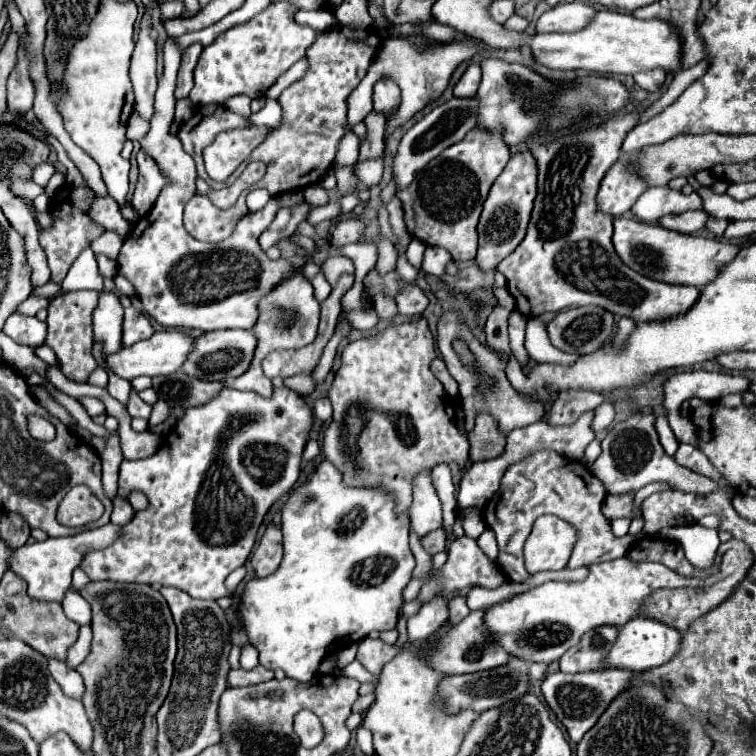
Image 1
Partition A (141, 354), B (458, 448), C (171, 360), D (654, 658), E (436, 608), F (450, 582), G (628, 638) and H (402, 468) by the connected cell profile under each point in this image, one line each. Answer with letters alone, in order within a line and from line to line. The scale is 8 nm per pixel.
A C
B H
D G
E
F

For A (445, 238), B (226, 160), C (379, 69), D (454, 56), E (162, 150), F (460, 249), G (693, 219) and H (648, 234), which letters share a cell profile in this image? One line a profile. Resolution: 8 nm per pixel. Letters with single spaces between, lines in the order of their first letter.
A F
B
C D
E
G
H

